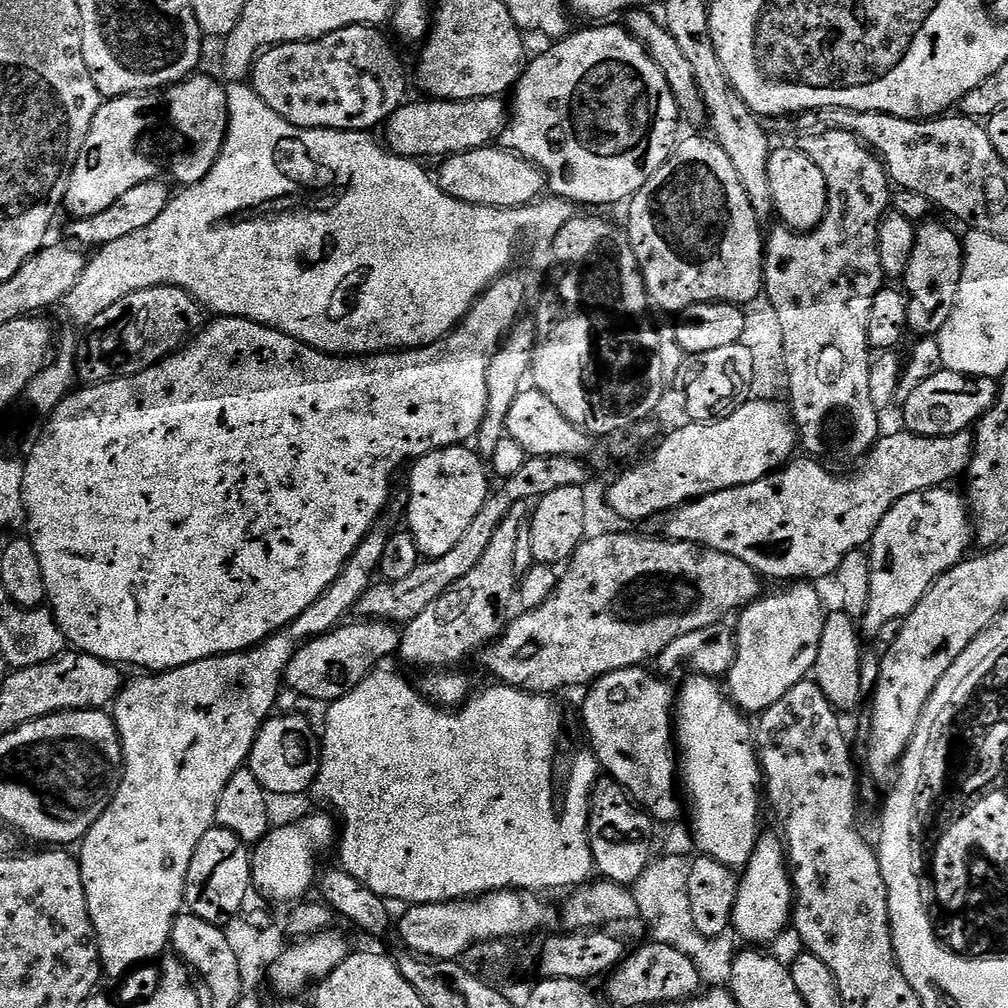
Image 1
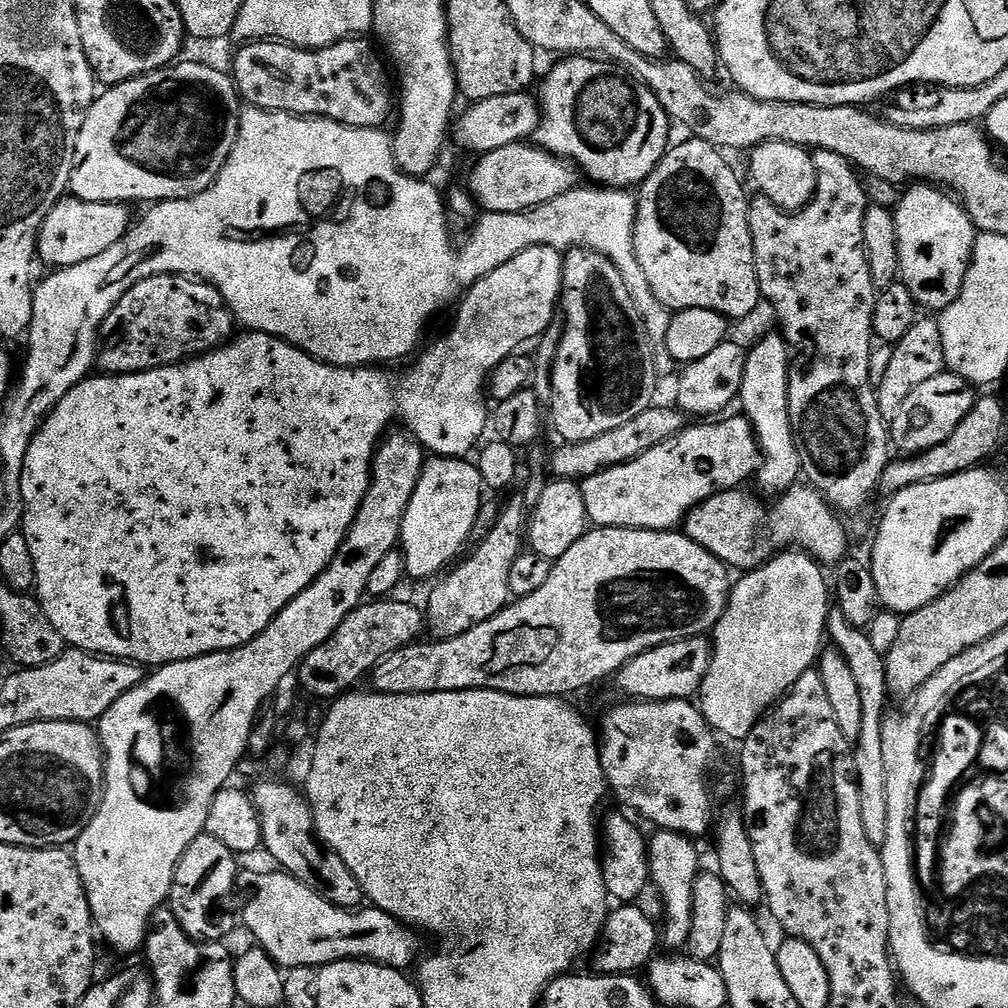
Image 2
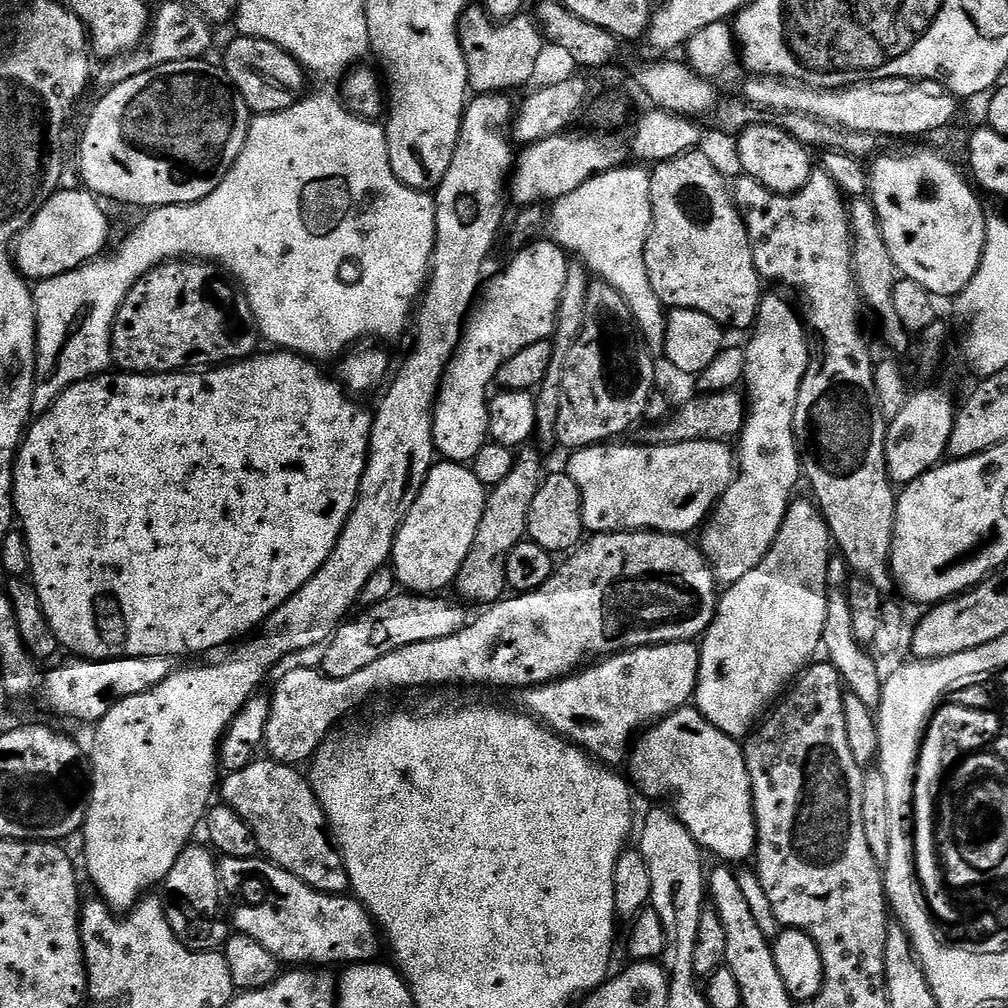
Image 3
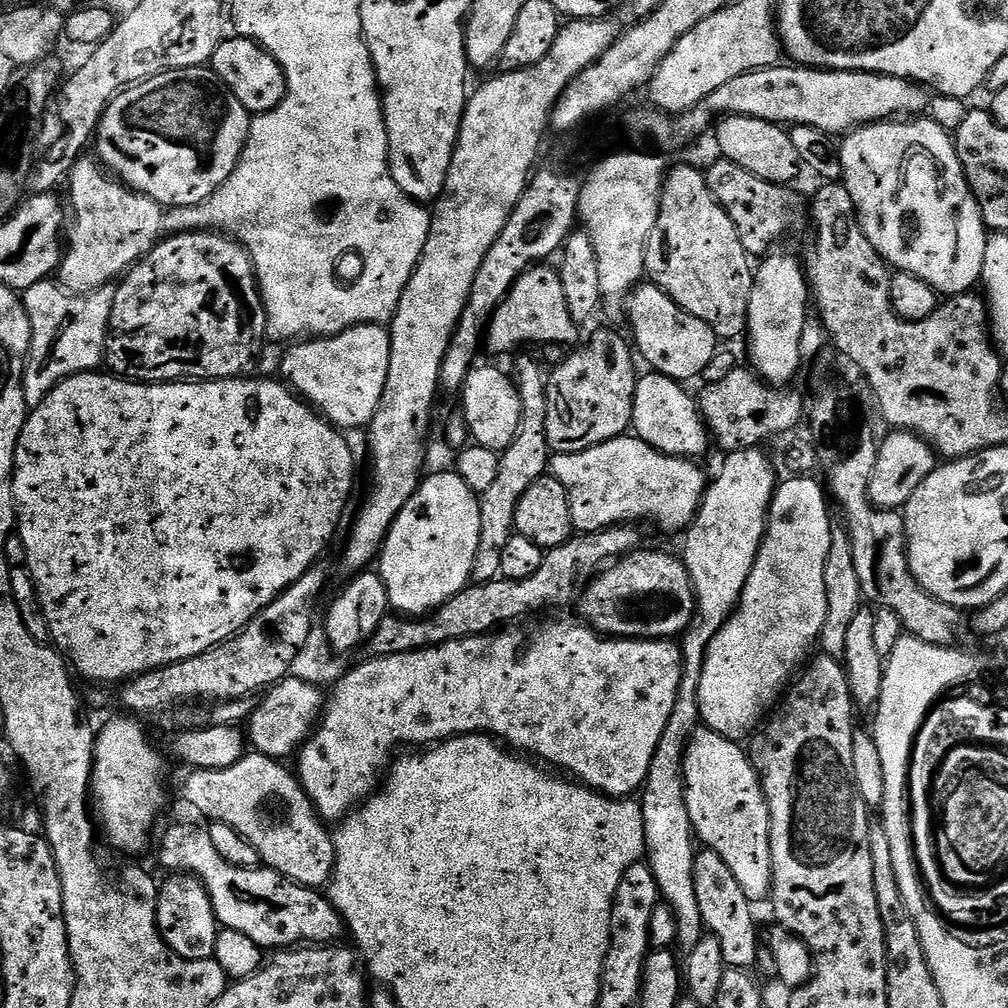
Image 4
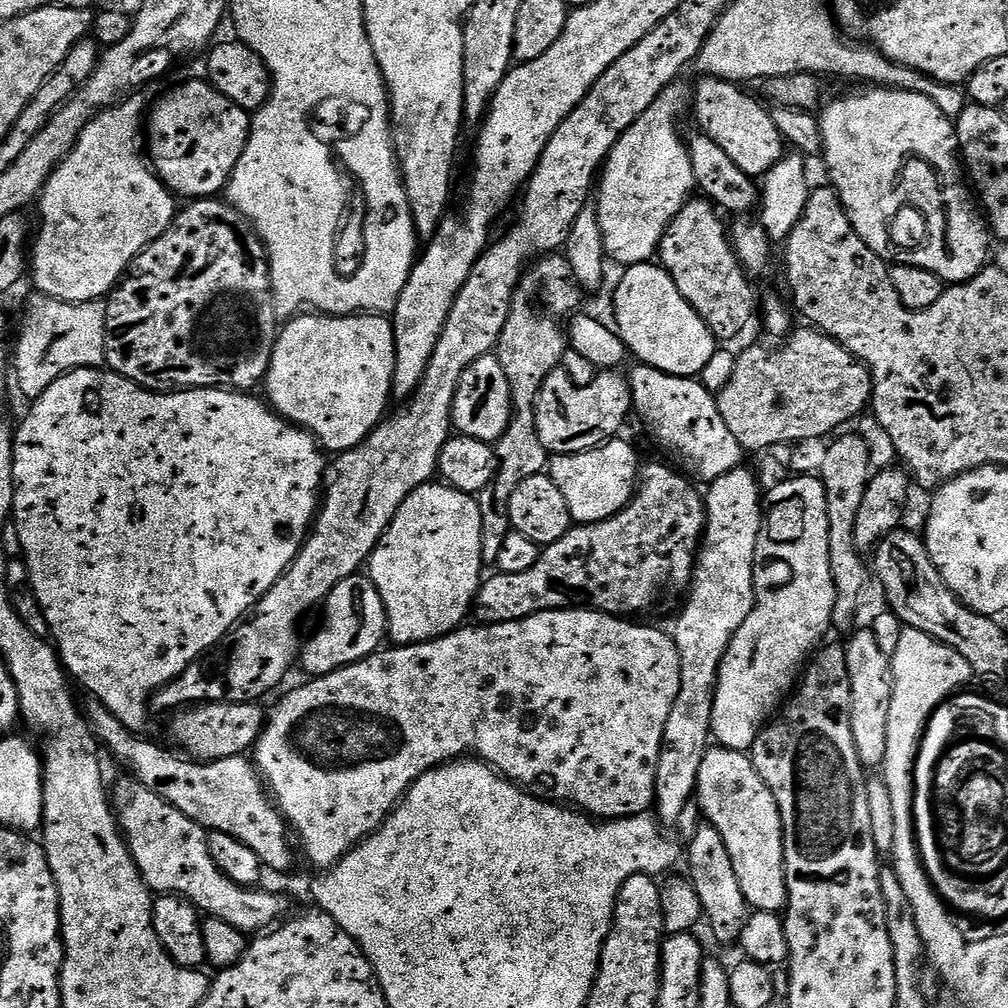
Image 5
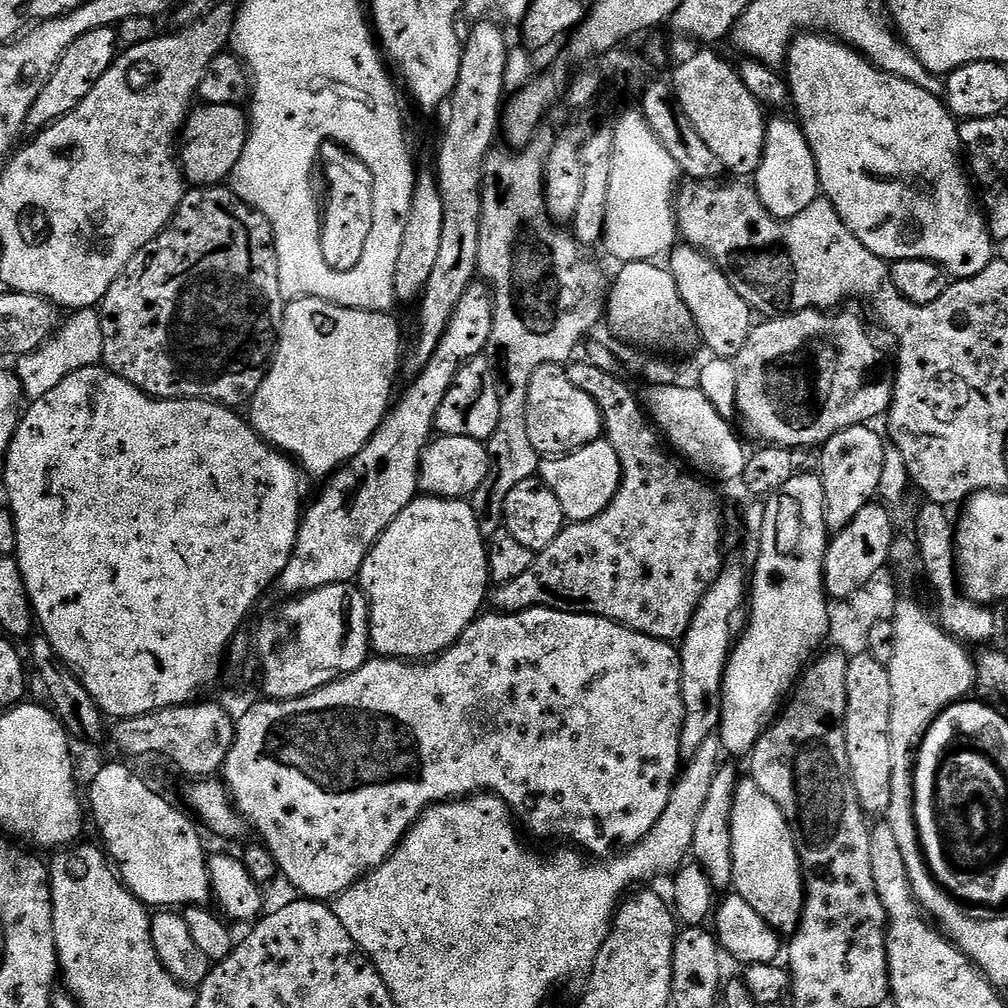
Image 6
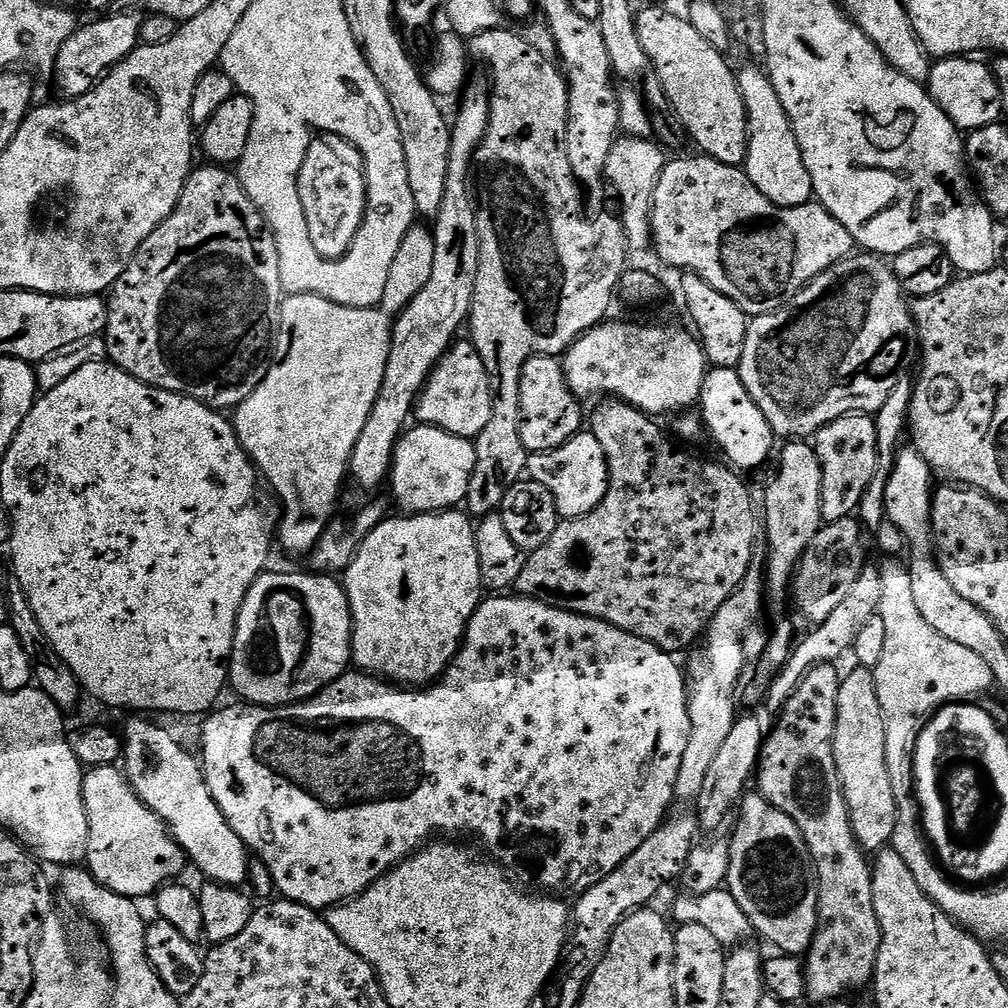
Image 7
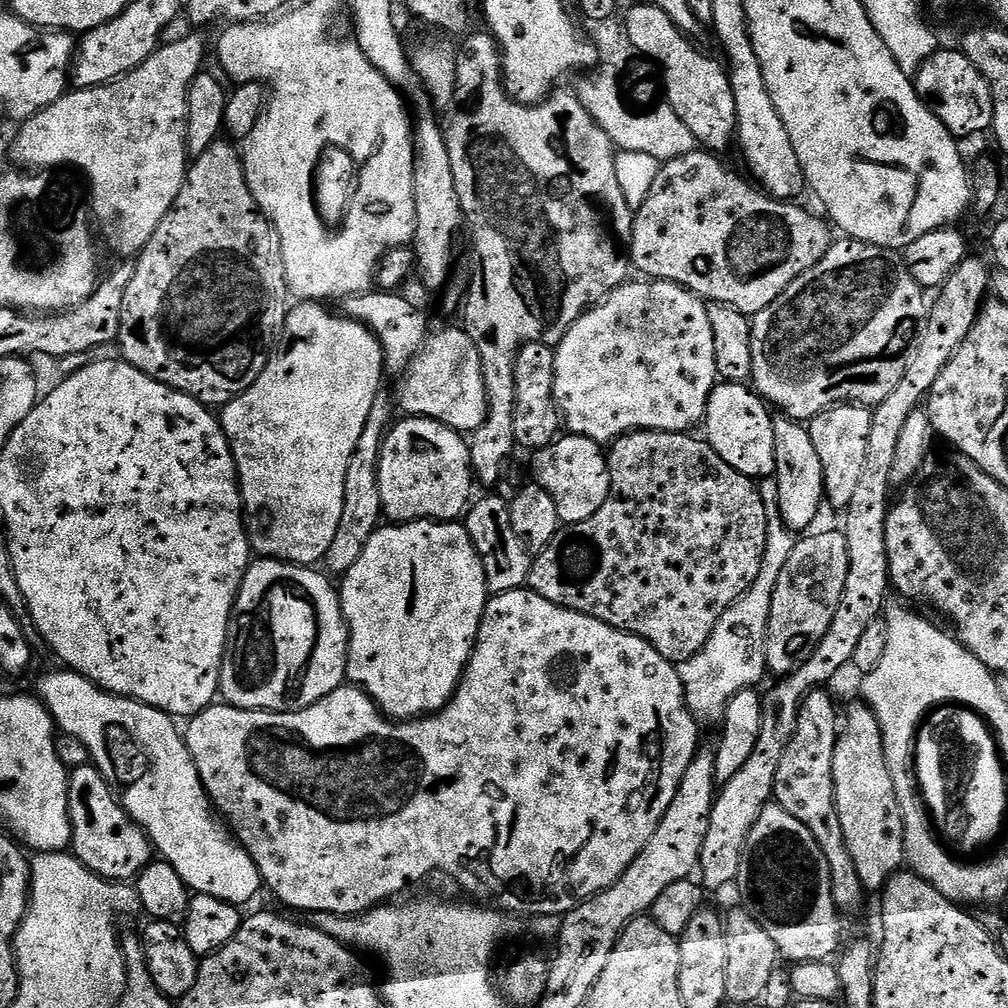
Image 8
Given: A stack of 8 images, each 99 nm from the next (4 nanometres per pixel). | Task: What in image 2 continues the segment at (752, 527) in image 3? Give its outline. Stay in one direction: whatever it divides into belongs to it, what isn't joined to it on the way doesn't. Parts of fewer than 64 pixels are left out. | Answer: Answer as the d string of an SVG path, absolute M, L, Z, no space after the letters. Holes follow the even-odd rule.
M769 334L757 341L746 358L746 374L738 397L743 415L752 423L756 431L756 441L760 444L759 491L779 494L788 491L801 479L800 455L796 449L794 430L788 409L788 369L790 349L787 340L780 334Z

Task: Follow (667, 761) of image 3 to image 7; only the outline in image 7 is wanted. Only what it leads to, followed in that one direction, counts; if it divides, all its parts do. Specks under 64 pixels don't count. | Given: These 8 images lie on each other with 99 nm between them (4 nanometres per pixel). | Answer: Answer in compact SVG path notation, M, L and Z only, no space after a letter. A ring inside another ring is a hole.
M759 794L745 795L738 805L735 817L736 829L730 835L730 870L726 887L734 894L738 906L750 918L752 931L761 936L768 944L773 944L780 954L803 957L816 933L818 922L818 886L816 885L816 867L810 850L802 838L802 830L786 813L778 810L765 796Z

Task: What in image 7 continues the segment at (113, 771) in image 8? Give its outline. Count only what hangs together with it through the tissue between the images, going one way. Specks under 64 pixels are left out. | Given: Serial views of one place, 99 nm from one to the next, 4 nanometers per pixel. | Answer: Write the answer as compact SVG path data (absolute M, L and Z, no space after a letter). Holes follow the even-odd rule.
M132 718L132 721L122 728L122 771L128 777L128 783L138 794L138 798L158 814L167 824L172 837L179 842L180 849L189 861L196 863L196 868L209 881L229 886L243 885L248 876L248 860L250 853L245 848L242 838L230 830L222 810L214 802L210 790L204 781L204 770L201 761L195 755L191 756L170 733L156 724L151 724L148 718Z

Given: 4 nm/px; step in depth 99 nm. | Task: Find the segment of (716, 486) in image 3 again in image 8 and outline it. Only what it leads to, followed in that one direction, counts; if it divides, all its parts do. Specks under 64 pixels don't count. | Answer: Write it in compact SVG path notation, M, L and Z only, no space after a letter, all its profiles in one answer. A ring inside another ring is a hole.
M564 434L555 443L535 449L531 456L531 479L538 486L542 486L542 490L546 490L550 498L554 498L554 507L558 510L561 525L586 522L586 518L598 514L602 502L608 500L610 490L608 458L605 449L596 441L585 436Z

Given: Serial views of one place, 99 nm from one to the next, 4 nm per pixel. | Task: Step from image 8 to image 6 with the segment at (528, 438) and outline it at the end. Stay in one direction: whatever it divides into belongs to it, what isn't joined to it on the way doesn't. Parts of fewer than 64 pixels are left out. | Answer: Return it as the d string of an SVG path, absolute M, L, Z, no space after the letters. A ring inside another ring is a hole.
M559 364L538 366L530 378L530 394L526 394L526 431L530 433L530 446L541 457L566 456L568 453L601 439L604 413L586 394L570 382L567 371Z

